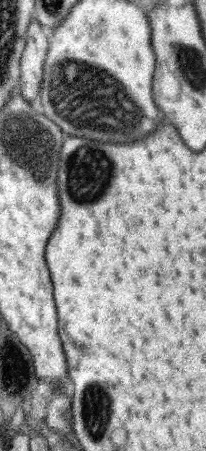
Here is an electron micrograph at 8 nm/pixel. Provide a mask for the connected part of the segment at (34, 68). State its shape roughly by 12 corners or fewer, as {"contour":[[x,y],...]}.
{"contour":[[33,19],[21,52],[19,92],[37,98],[47,33]]}

